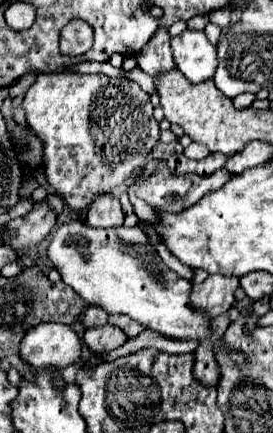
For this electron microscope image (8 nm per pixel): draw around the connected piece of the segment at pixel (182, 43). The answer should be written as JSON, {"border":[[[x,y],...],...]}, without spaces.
{"border":[[[185,29],[181,35],[171,39],[175,65],[191,83],[201,83],[211,79],[215,73],[215,45],[209,43],[205,31]]]}

